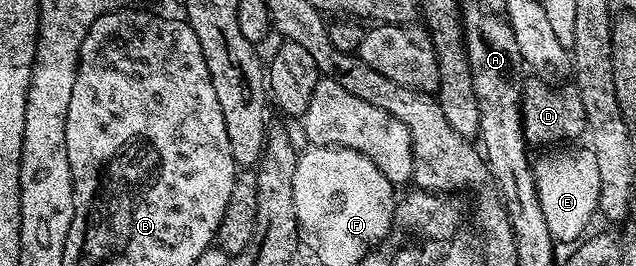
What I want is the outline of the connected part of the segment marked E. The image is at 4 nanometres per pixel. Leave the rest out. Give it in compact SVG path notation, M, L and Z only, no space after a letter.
M552 153L541 154L544 156L534 163L538 205L542 207L542 217L546 219L546 229L550 229L553 240L572 245L589 230L587 227L592 223L592 214L597 214L600 205L598 160L591 153L548 154Z

